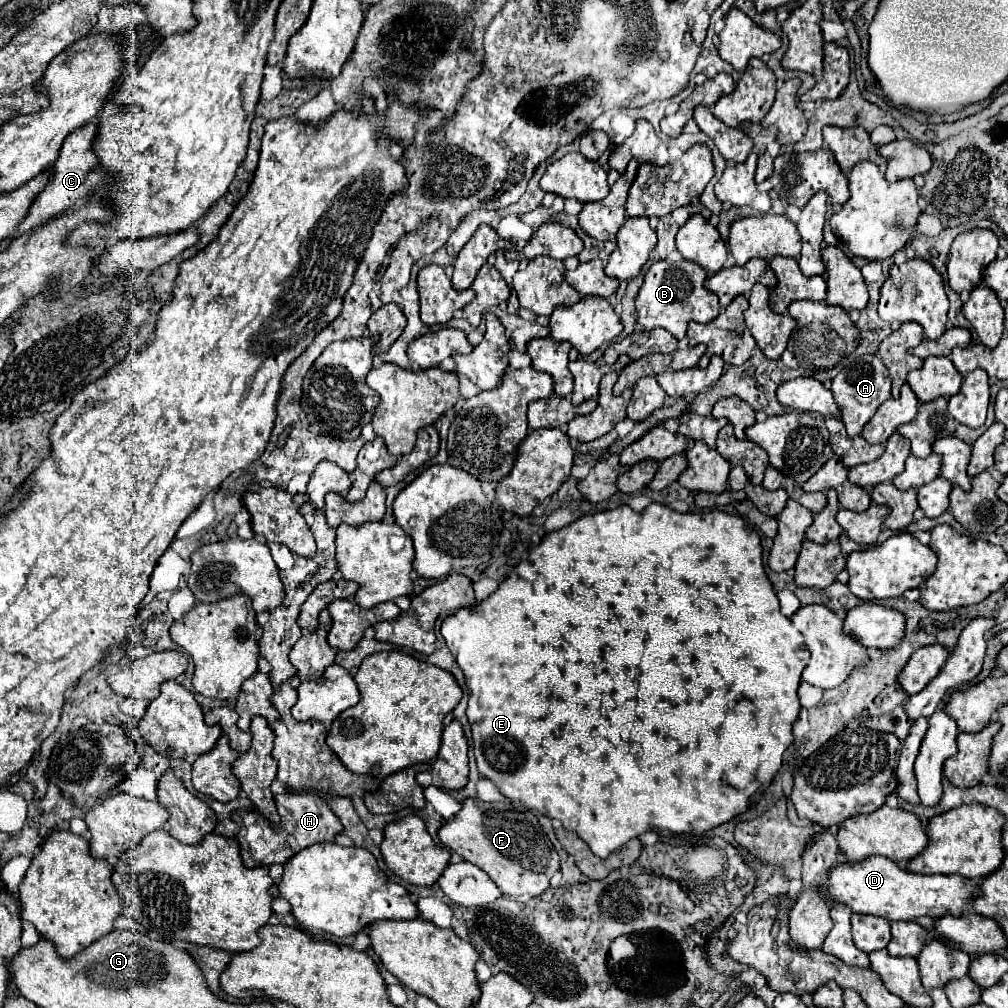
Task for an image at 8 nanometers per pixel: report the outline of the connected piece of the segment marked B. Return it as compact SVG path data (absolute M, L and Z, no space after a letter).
M659 260L649 266L643 286L639 288L639 294L635 298L637 308L637 322L643 326L643 330L653 328L665 328L675 338L683 338L687 332L689 322L711 322L719 314L719 298L705 290L703 282L707 278L707 272L689 260Z

